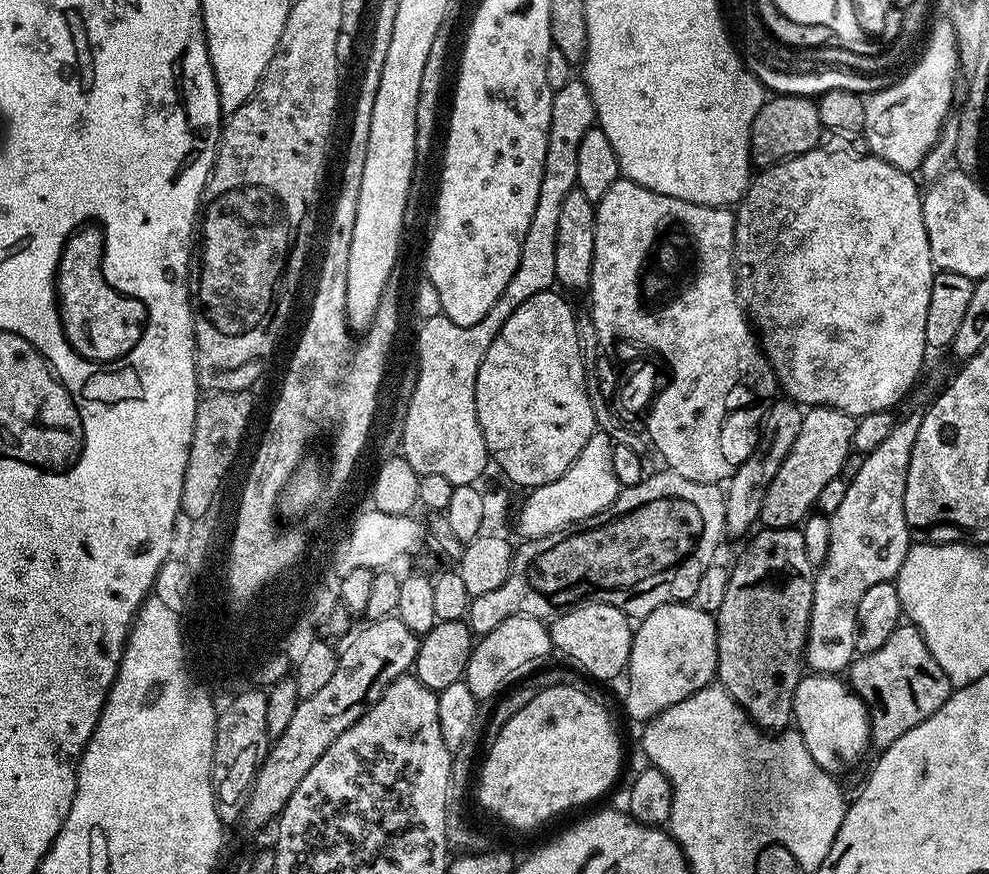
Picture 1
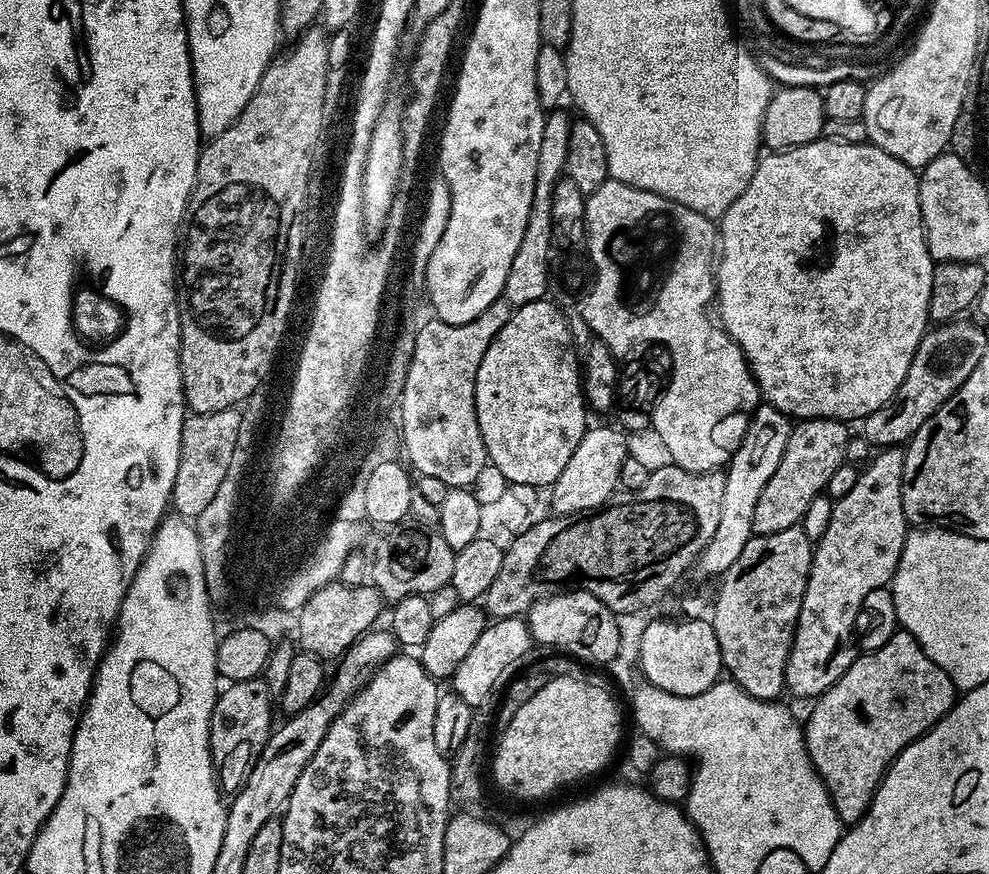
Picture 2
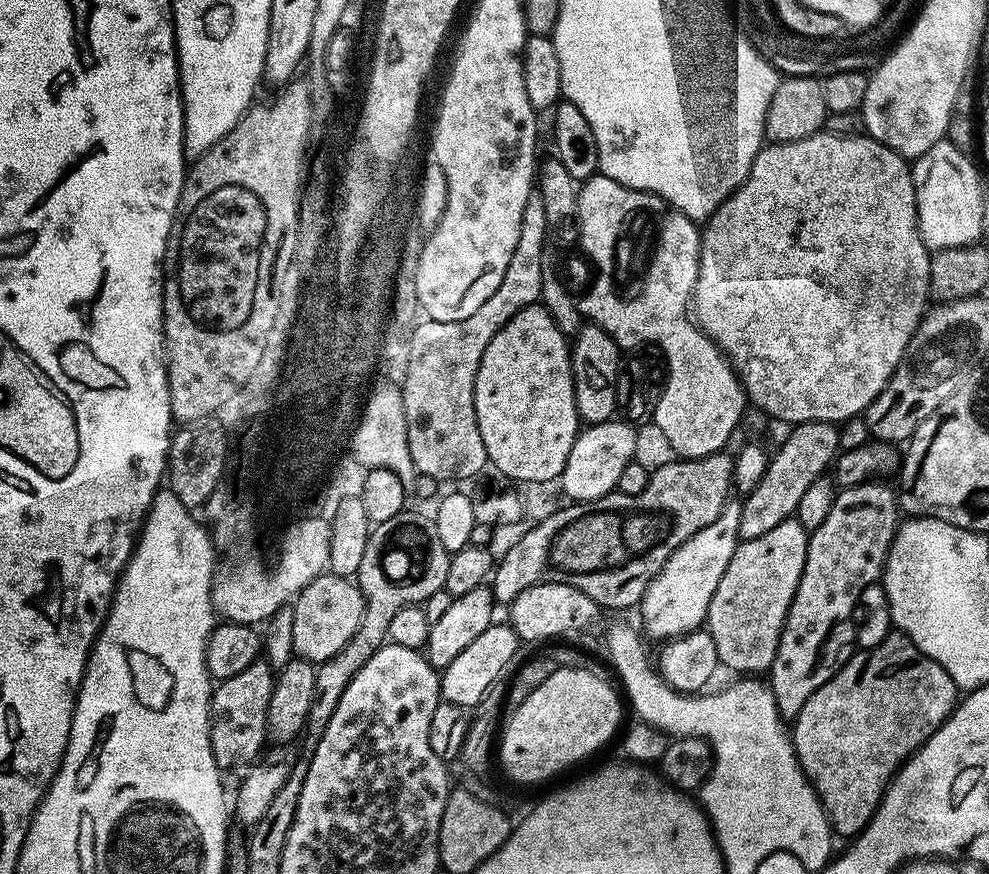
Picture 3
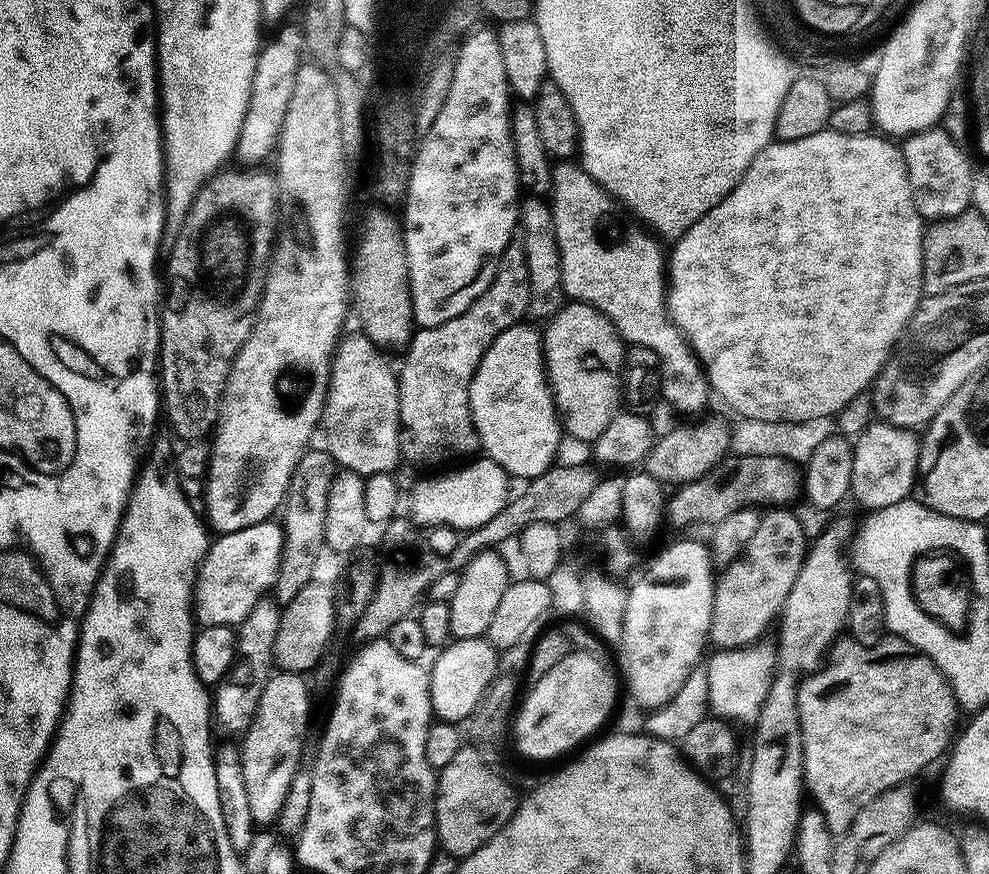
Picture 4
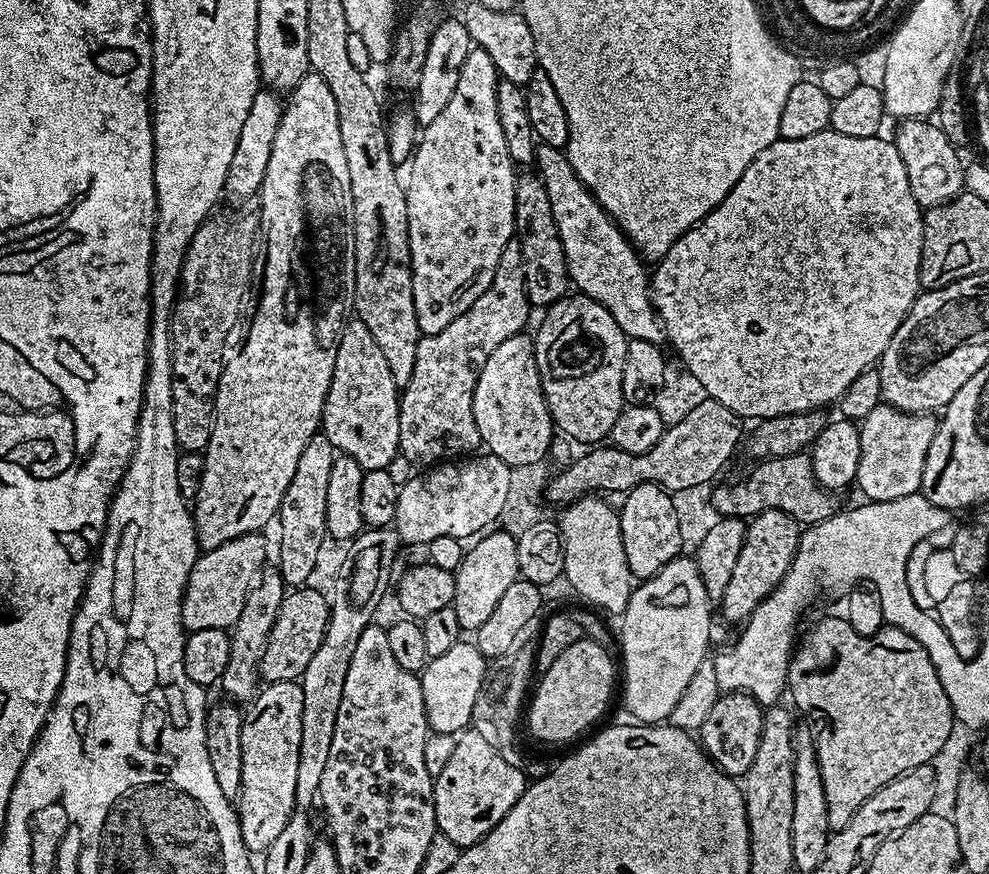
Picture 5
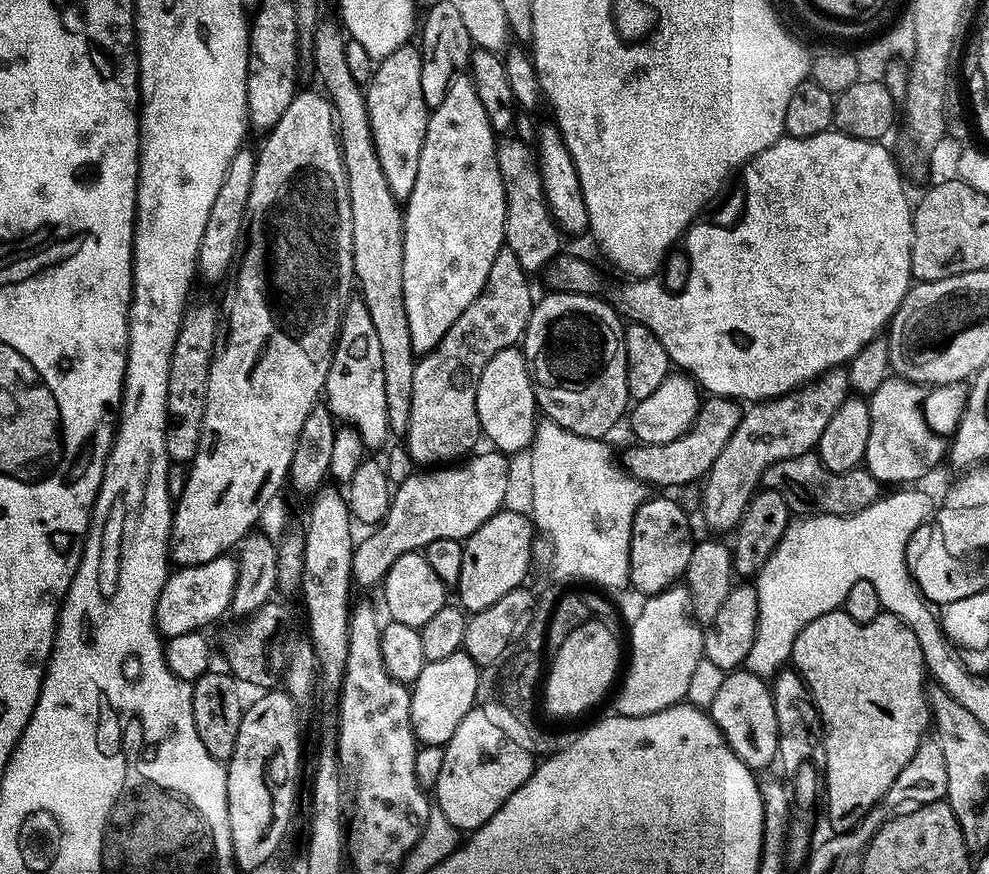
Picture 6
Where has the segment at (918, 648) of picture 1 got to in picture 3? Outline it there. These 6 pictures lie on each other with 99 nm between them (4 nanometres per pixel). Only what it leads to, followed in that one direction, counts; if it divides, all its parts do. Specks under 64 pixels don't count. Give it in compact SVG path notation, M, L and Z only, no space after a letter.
M893 631L878 646L856 653L806 698L806 706L794 717L796 729L790 734L800 771L816 790L816 797L828 815L837 837L855 838L867 828L888 785L920 747L948 721L958 703L956 683L903 632Z

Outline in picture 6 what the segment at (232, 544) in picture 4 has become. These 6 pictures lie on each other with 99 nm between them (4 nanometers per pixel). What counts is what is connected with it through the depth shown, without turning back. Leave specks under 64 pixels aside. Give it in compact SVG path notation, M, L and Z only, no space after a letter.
M228 554L214 558L210 562L202 562L198 566L190 566L189 568L177 567L169 575L166 586L162 586L158 596L156 628L160 631L161 637L167 638L207 629L207 624L214 623L223 612L227 613L231 609L232 599L234 598L234 582L238 582L238 566L235 559Z

